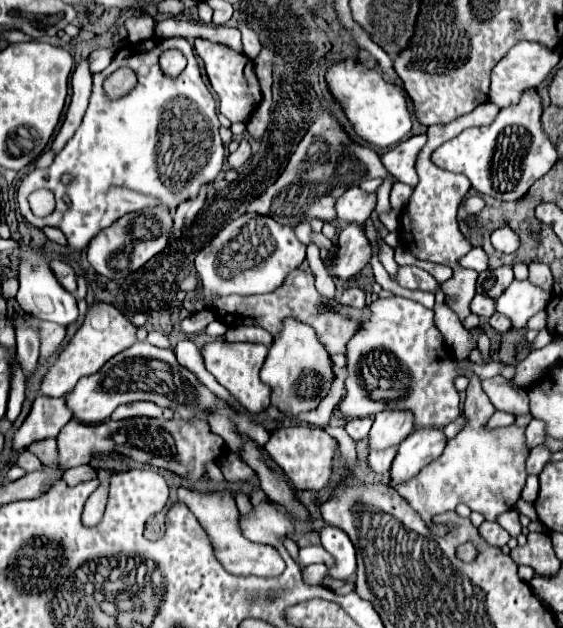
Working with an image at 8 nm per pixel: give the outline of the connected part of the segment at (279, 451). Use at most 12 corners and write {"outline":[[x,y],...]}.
{"outline":[[321,427],[275,429],[267,453],[297,489],[331,481],[337,439]]}

